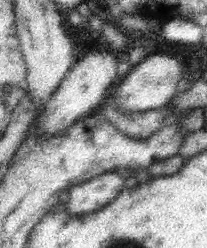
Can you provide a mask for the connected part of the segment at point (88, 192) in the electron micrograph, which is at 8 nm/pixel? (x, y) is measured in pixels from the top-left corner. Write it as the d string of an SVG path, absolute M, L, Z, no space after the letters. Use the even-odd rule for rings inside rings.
M103 172L80 185L70 188L65 195L67 214L89 214L111 203L123 189L125 178L117 172Z

